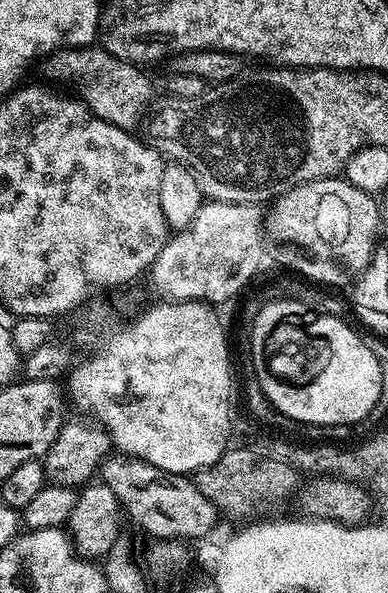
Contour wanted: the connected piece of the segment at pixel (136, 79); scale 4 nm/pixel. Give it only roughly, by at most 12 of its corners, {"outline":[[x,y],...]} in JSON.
{"outline":[[98,45],[61,50],[60,75],[92,113],[135,132],[154,87],[141,66]]}

